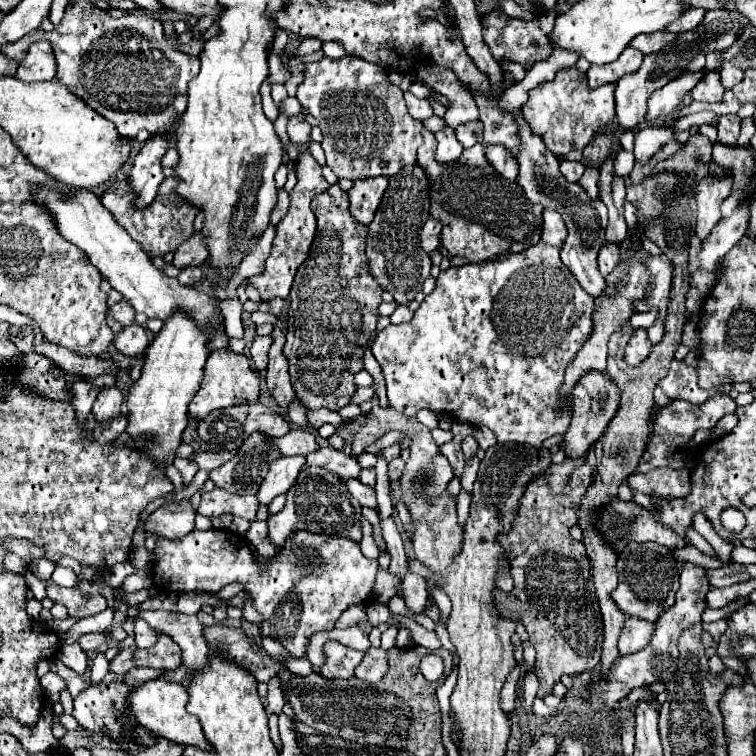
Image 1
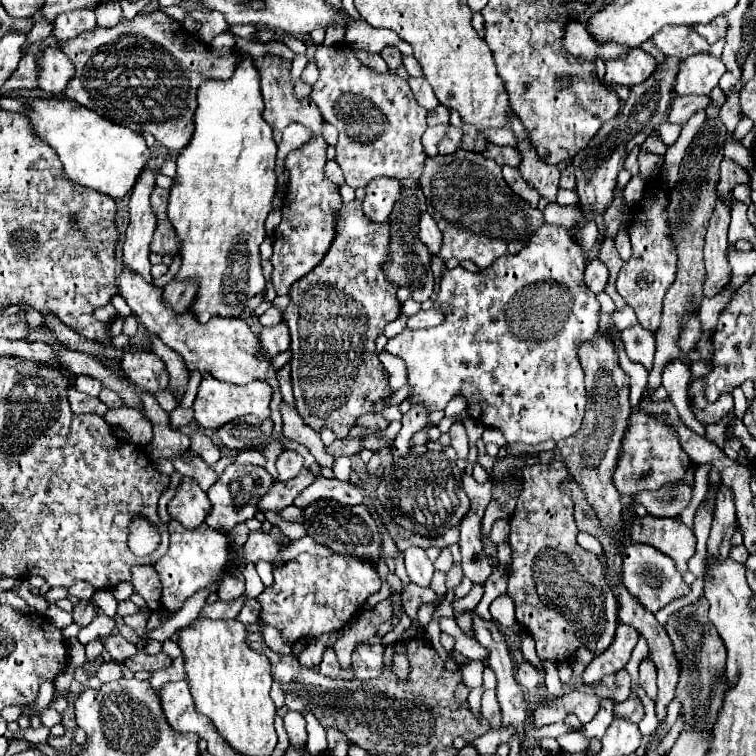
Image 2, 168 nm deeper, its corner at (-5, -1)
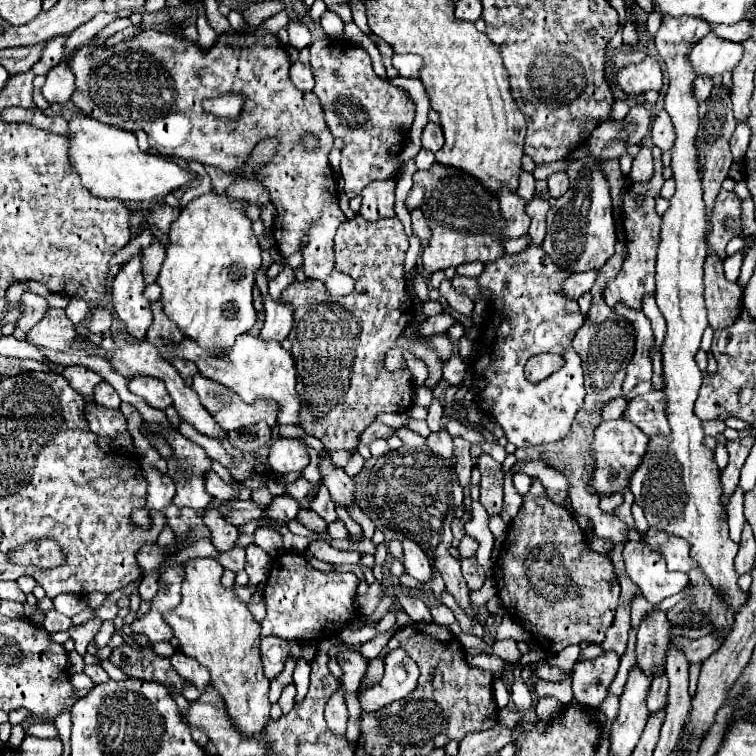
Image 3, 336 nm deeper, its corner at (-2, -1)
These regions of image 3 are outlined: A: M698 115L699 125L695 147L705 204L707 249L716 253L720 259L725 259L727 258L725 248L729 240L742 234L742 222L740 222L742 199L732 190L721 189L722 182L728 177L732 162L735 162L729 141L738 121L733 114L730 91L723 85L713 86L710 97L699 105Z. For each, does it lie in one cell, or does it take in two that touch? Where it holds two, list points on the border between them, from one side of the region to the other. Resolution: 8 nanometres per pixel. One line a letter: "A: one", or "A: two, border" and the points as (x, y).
A: two, border (721, 189), (714, 200), (710, 215), (711, 227), (706, 238)

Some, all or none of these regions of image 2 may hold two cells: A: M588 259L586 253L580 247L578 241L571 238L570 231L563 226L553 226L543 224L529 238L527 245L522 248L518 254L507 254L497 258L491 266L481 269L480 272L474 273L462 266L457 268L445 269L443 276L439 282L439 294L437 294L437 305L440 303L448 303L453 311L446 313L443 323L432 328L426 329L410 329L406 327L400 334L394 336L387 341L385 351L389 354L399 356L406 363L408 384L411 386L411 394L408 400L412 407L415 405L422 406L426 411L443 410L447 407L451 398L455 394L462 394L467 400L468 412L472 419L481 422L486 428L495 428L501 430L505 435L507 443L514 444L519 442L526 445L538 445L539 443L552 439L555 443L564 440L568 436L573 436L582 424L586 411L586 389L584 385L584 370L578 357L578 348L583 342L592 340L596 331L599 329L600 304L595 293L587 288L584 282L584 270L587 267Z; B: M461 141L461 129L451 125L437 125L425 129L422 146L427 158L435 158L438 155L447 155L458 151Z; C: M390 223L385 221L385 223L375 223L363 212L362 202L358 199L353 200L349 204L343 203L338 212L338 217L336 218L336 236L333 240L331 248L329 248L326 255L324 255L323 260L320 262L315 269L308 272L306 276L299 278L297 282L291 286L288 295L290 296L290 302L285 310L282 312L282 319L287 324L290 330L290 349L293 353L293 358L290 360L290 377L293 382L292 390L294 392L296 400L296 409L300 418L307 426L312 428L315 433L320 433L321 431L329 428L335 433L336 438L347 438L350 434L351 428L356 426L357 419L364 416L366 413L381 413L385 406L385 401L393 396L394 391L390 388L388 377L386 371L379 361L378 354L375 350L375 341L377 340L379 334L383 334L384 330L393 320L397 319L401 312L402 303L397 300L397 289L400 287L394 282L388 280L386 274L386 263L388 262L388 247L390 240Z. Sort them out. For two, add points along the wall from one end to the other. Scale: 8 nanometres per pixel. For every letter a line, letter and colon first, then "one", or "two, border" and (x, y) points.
A: one
B: two, border (448, 125), (436, 144), (438, 154)
C: one

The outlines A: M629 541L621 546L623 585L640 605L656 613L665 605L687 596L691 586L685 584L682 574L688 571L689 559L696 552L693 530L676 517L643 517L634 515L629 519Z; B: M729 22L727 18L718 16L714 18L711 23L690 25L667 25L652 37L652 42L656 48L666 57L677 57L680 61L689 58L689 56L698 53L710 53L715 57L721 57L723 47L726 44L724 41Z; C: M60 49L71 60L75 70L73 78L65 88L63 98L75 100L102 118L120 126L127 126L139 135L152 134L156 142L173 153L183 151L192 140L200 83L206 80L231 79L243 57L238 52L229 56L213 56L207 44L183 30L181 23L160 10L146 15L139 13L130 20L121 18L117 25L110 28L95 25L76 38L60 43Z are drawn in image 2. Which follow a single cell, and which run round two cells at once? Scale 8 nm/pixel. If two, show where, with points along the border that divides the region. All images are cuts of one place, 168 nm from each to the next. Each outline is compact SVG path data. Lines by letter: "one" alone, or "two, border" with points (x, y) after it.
A: two, border (629, 540), (651, 545), (662, 551), (675, 562), (676, 569), (681, 574)
B: two, border (694, 26), (693, 28), (710, 43), (720, 38), (723, 39)
C: one

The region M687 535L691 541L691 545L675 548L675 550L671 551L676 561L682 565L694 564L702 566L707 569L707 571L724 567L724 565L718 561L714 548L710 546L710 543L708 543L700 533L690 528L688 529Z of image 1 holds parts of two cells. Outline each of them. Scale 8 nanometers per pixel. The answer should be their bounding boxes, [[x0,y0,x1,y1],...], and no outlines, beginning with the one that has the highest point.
[[687,528,716,558],[672,544,724,571]]

